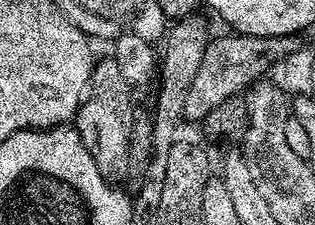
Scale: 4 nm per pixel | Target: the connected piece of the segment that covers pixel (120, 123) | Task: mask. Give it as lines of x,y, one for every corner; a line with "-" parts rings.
107,57
94,64
91,73
91,90
77,116
77,130
83,138
85,149
97,161
97,169
109,181
119,181
123,174
129,171
129,125
133,121
136,108
131,104
133,88
125,81
121,69
117,69
117,61

